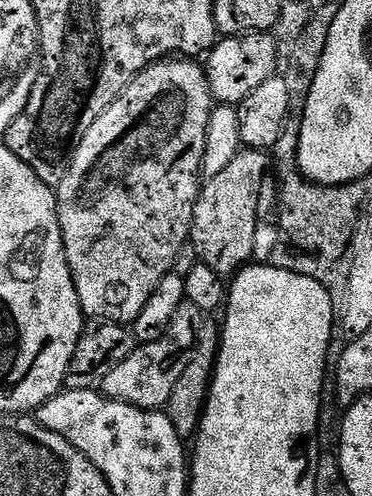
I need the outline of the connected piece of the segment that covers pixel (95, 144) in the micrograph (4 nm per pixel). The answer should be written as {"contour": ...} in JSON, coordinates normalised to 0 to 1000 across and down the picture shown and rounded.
{"contour":[[[441,119],[401,133],[387,147],[371,147],[347,167],[347,175],[336,175],[331,190],[272,232],[272,240],[261,240],[261,248],[250,248],[250,256],[239,256],[239,264],[228,264],[218,288],[202,300],[202,310],[191,315],[191,333],[183,337],[180,349],[153,377],[169,504],[180,516],[191,560],[207,579],[207,603],[223,621],[223,637],[247,649],[296,651],[333,659],[360,651],[368,635],[379,635],[390,611],[401,611],[401,603],[422,587],[430,571],[468,544],[470,524],[487,498],[505,492],[524,431],[524,403],[535,399],[540,379],[546,315],[551,313],[551,288],[573,218],[567,177],[556,165],[548,133],[524,129],[535,127],[513,119]]]}

